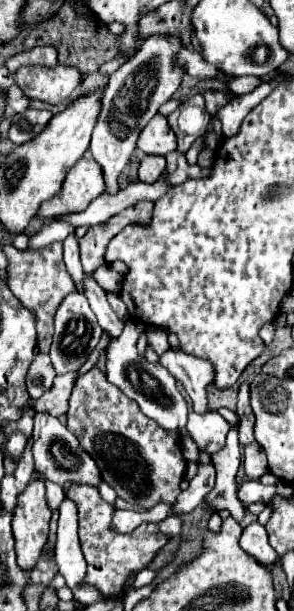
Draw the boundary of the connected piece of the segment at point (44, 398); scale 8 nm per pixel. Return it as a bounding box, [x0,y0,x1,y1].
[23,371,79,417]

